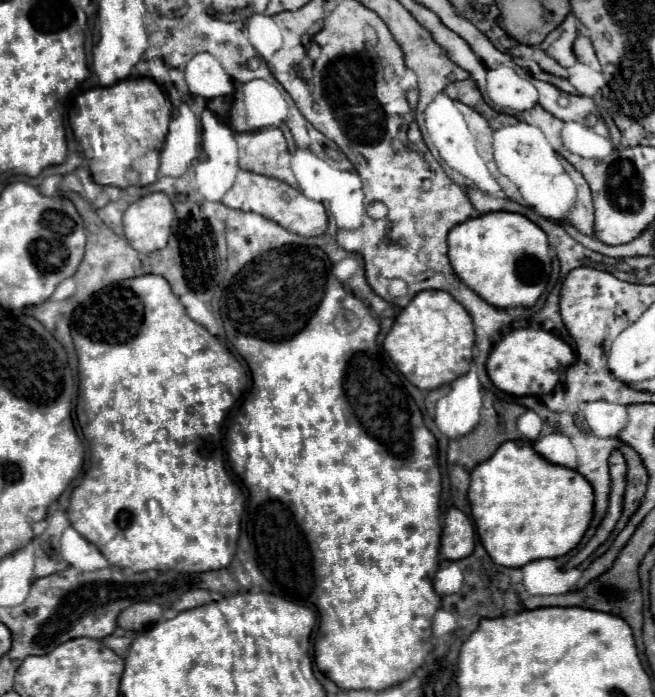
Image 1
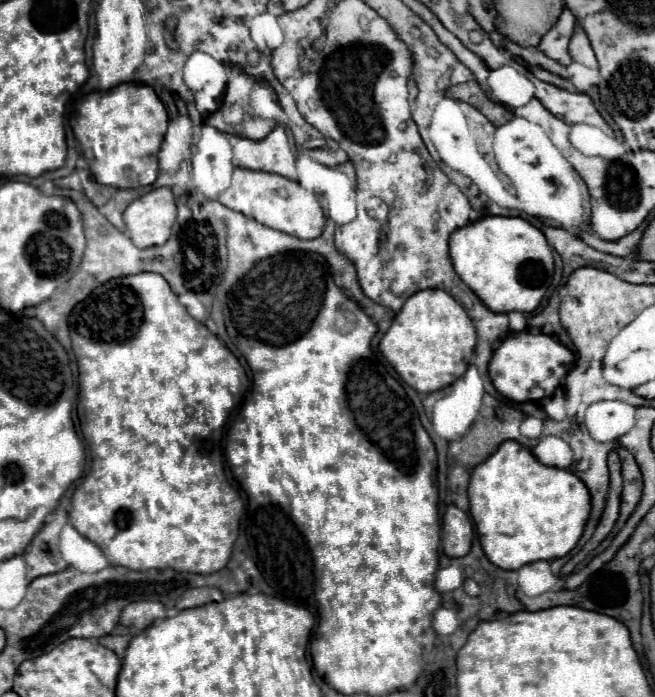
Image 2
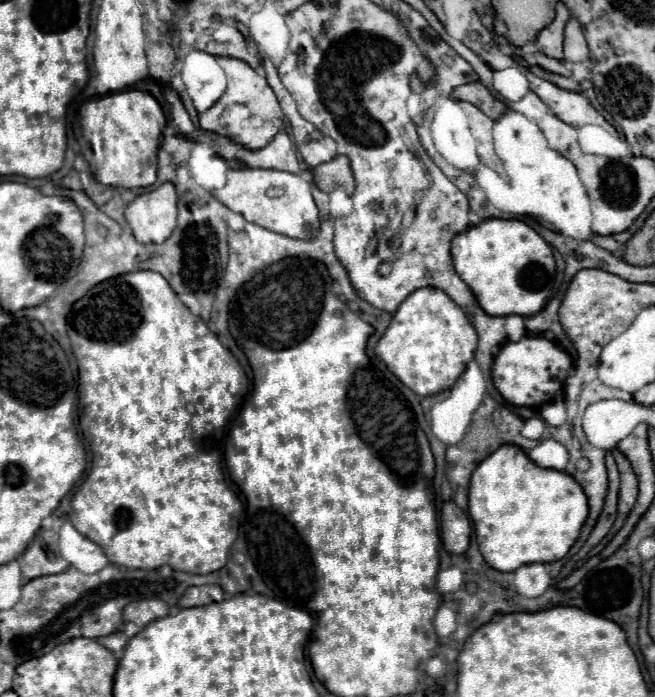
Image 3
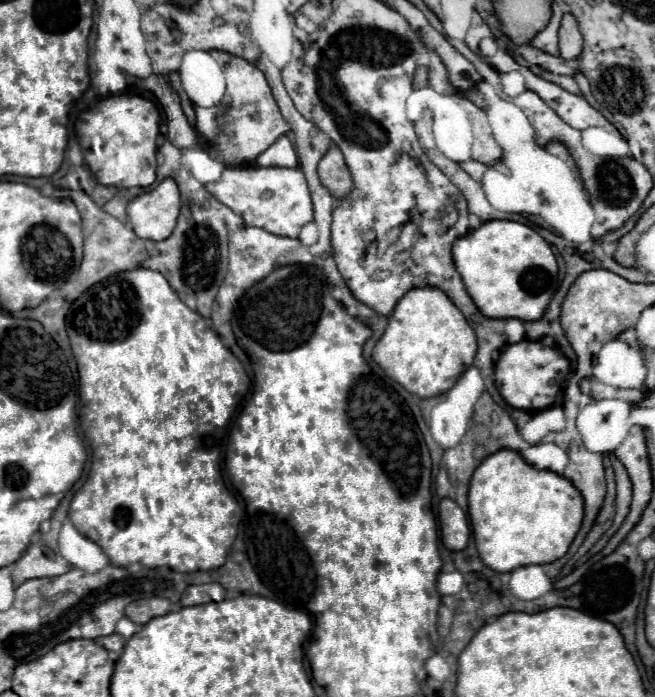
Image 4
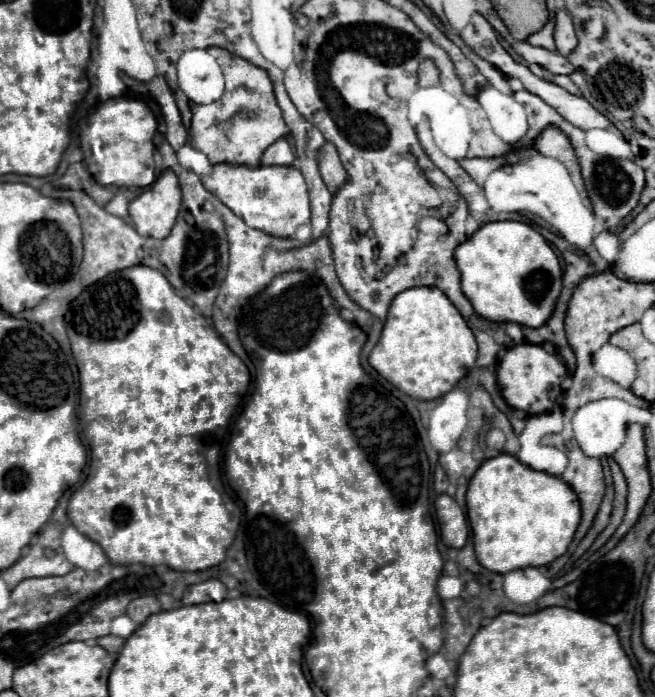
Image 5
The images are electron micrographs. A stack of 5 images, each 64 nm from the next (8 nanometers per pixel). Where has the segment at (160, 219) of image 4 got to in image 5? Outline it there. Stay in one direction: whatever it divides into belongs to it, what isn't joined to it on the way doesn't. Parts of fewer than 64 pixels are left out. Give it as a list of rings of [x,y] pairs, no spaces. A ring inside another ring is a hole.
[[[162,170],[156,182],[130,202],[130,218],[142,236],[166,238],[176,222],[182,192],[176,174]]]

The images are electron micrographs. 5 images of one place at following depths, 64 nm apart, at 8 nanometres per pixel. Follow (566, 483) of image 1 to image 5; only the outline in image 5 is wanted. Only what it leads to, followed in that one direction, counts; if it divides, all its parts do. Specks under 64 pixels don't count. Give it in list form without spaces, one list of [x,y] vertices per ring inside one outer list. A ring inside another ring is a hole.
[[[498,454],[476,470],[468,484],[466,508],[476,558],[498,574],[550,564],[566,552],[580,522],[580,502],[568,484],[524,466],[510,454]]]

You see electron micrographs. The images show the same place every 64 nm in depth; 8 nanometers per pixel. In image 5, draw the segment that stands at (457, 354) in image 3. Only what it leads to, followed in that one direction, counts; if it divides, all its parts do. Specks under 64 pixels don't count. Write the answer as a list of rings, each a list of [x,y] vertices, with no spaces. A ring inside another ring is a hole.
[[[408,288],[392,300],[382,336],[370,352],[368,362],[406,396],[436,400],[468,376],[476,354],[478,348],[472,330],[444,292],[438,288]]]

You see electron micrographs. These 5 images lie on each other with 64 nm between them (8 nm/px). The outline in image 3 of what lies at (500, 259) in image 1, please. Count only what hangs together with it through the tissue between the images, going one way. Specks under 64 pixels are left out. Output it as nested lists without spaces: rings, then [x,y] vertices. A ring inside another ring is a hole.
[[[490,218],[468,228],[452,240],[452,260],[458,276],[472,288],[472,294],[488,316],[538,314],[550,296],[556,276],[552,248],[536,230],[520,220]]]

